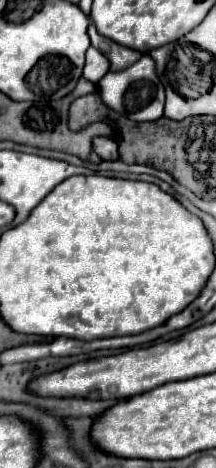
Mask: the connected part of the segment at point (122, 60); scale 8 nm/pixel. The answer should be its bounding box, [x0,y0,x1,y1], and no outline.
[89,24,141,72]

